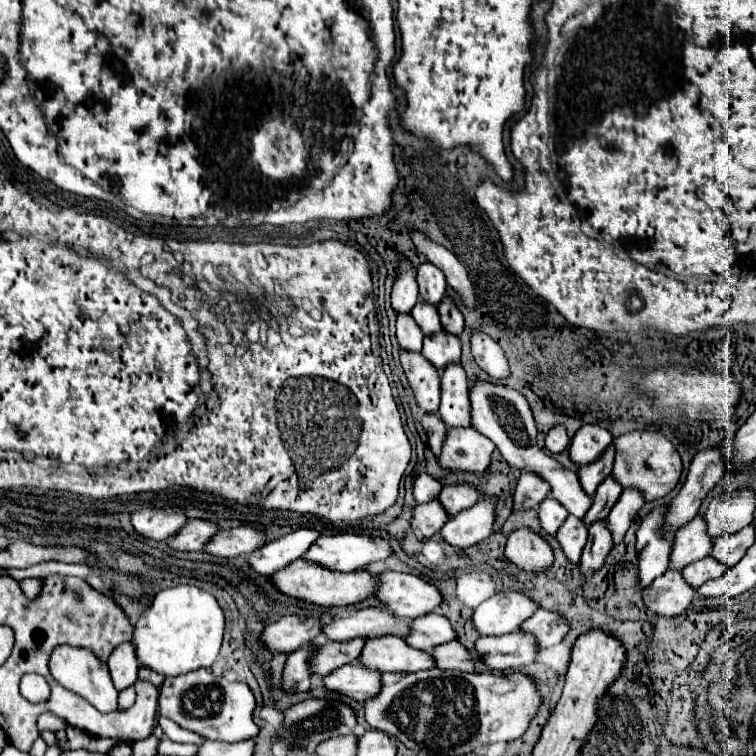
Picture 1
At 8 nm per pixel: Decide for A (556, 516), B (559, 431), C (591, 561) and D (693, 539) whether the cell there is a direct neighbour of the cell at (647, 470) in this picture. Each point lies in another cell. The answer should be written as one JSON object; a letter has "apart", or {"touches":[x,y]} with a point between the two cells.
{"A":"apart","B":"apart","C":"apart","D":"apart"}

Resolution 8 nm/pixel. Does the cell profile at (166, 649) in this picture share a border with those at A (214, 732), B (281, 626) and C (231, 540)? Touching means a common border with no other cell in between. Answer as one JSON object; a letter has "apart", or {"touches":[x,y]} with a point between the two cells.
{"A":{"touches":[188,672]},"B":"apart","C":"apart"}

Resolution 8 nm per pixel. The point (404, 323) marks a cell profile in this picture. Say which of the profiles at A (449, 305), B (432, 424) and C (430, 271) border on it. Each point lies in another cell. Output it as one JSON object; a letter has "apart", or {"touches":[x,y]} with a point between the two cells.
{"A":"apart","B":"apart","C":"apart"}

